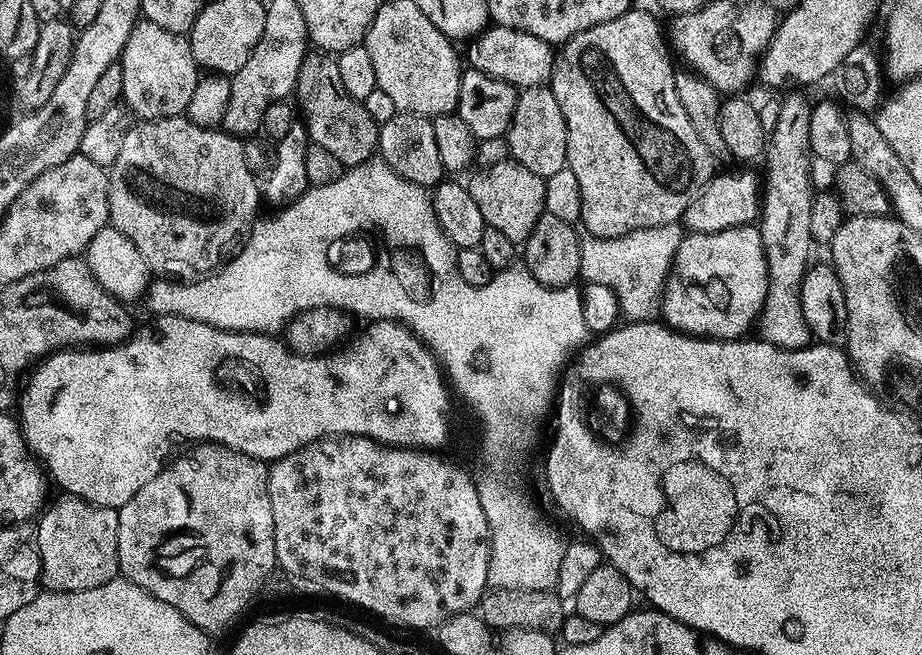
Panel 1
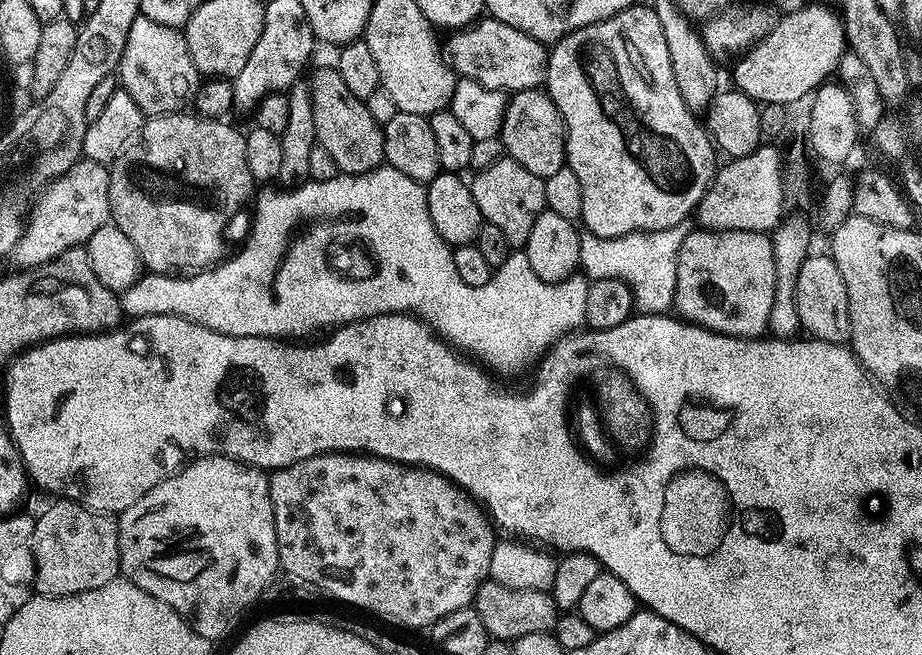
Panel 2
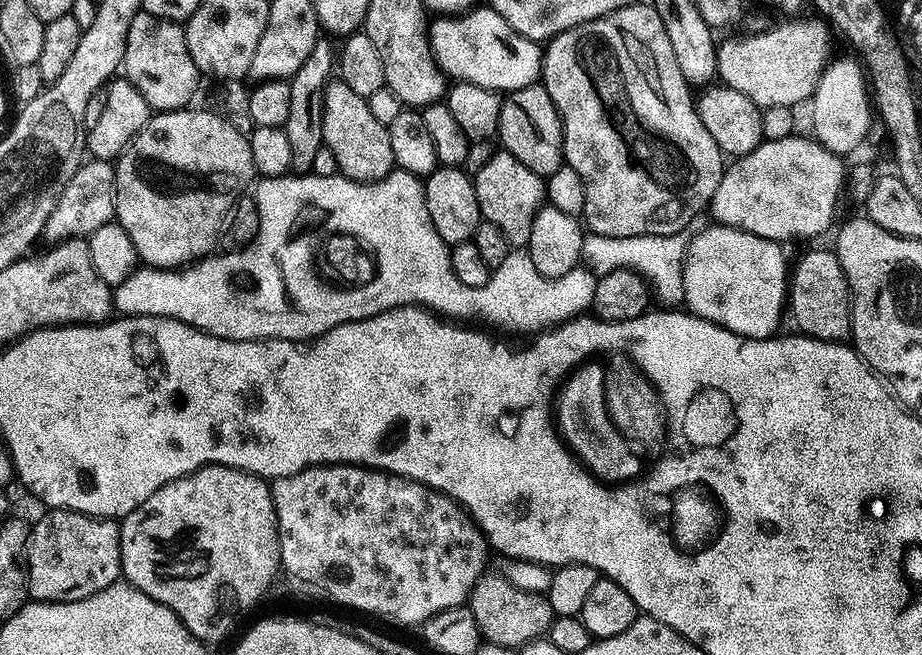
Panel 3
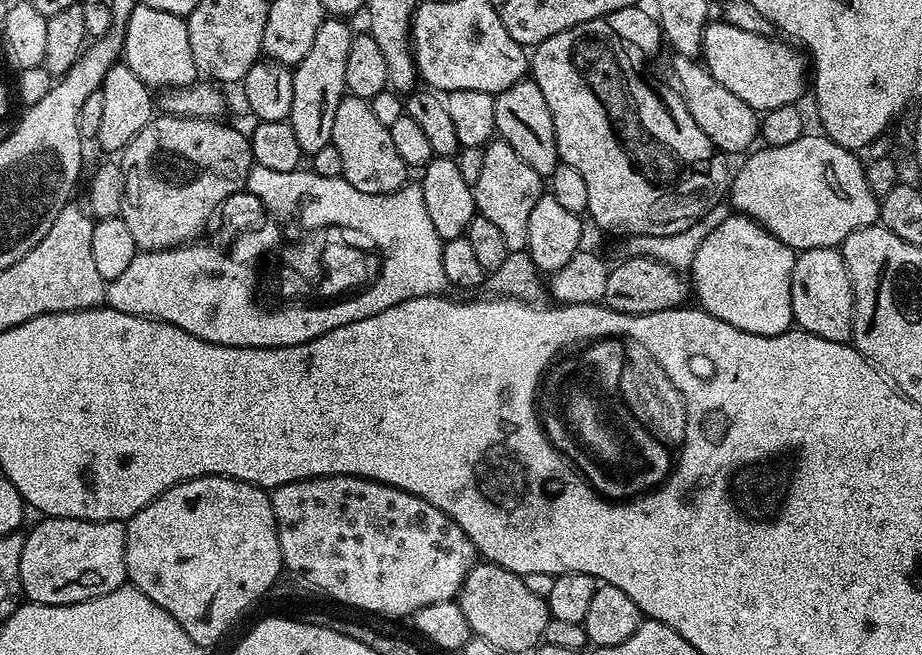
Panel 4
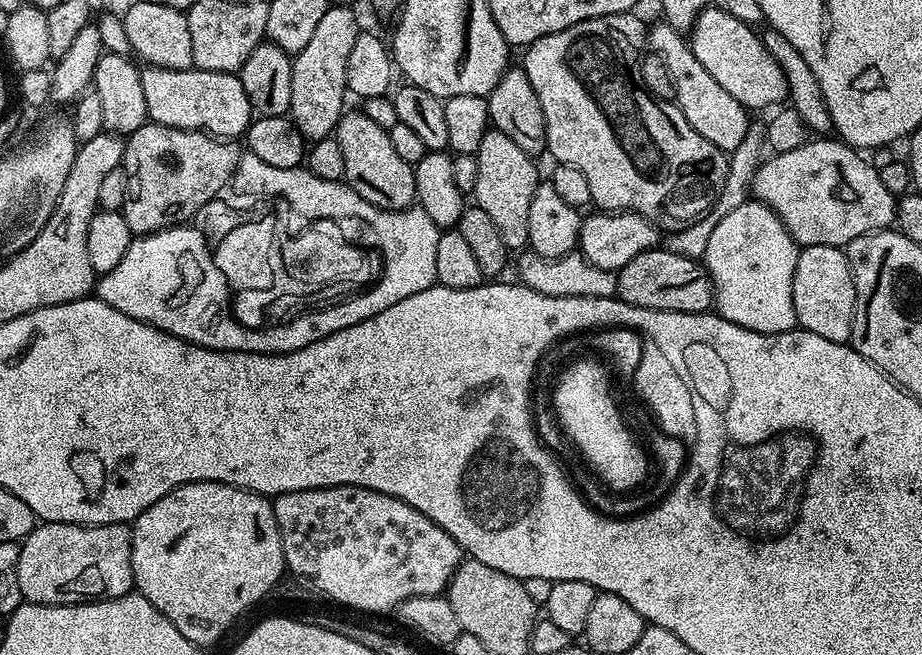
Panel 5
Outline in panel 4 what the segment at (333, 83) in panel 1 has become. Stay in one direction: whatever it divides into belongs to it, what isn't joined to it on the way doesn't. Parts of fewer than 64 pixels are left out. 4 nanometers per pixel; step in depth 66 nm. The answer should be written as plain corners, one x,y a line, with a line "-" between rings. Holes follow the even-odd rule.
345,94
334,113
333,146
342,158
342,178
354,186
354,190
362,190
362,194
390,194
403,188
410,180
410,169
402,162
398,149
390,139
390,130
382,122
378,122
378,114
374,114
369,101
351,94

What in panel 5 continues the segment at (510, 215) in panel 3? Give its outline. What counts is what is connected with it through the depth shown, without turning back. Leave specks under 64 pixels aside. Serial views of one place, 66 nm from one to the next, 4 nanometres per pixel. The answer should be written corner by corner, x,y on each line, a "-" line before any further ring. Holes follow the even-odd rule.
490,130
482,138
482,146
476,151
478,162
478,186
474,193
475,207
486,210
486,214
494,221
494,227
502,242
510,250
528,248
530,234
530,201
534,199
536,185
541,183
542,176
536,173
537,161
517,146
506,134

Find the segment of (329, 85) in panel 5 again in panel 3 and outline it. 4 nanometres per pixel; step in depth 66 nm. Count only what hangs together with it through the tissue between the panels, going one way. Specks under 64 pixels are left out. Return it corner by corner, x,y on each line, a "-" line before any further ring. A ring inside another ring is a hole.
327,39
317,40
314,50
310,50
310,58
306,58
306,62
302,62
302,66
290,78
290,118
286,118
283,130
286,138
290,138
292,167
300,174
311,169
314,154
318,154
318,150
324,147
324,96
338,64
337,49
334,44
332,48

